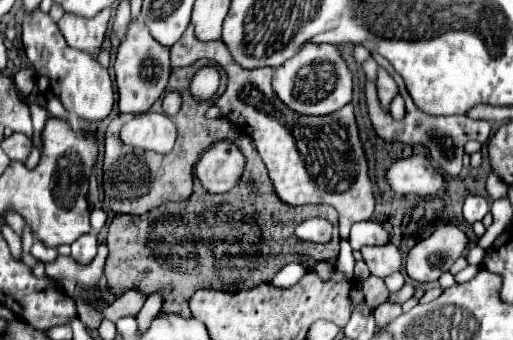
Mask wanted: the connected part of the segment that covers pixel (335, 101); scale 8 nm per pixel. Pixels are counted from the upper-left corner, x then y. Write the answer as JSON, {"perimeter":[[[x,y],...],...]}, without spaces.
{"perimeter":[[[305,43],[295,57],[275,69],[273,89],[279,99],[297,113],[327,115],[353,99],[353,73],[337,45]]]}

